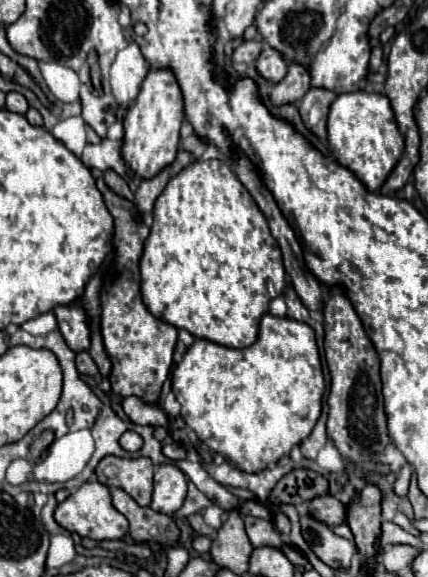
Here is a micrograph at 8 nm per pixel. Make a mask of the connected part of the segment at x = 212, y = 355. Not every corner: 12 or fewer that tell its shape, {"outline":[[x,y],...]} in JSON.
{"outline":[[264,314],[258,340],[198,338],[172,370],[180,416],[260,472],[314,428],[314,330]]}

